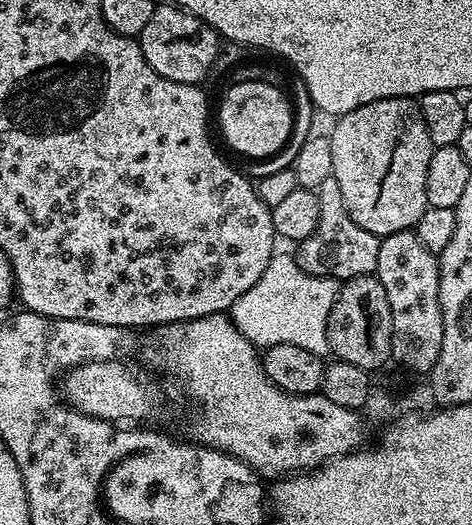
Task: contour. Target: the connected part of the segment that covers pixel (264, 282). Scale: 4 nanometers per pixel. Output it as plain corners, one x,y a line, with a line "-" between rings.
274,253
273,259
263,268
263,276
235,300
231,317
235,328
247,336
258,348
275,344
293,344
307,348
314,356
330,353
327,340
327,320
337,299
338,279
313,276
297,263
292,253

